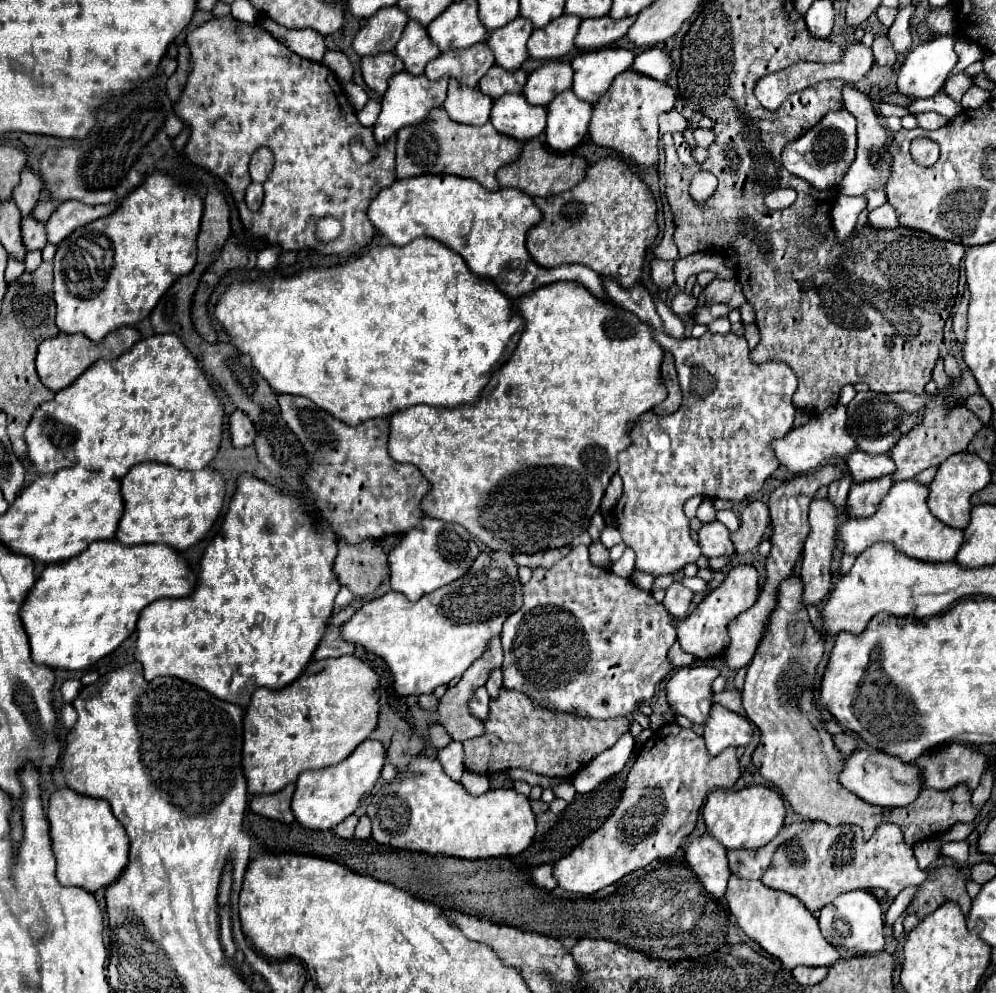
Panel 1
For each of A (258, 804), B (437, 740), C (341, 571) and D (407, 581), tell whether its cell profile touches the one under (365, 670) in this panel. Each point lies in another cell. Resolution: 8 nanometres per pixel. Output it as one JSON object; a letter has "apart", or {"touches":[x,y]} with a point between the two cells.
{"A":{"touches":[273,792]},"B":"apart","C":"apart","D":"apart"}

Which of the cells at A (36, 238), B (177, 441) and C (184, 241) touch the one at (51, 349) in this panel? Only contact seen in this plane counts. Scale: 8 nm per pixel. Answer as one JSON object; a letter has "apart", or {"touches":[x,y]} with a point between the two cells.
{"A":"apart","B":{"touches":[86,370]},"C":{"touches":[100,340]}}

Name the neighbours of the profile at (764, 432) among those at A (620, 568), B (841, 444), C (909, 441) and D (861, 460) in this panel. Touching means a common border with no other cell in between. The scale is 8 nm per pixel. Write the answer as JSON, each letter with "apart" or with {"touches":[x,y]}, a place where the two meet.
{"A":{"touches":[634,554]},"B":{"touches":[773,449]},"C":"apart","D":"apart"}

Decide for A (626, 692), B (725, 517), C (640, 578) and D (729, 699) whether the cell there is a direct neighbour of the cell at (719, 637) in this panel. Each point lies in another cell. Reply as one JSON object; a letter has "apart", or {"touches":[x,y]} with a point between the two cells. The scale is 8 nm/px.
{"A":{"touches":[676,631]},"B":"apart","C":"apart","D":"apart"}

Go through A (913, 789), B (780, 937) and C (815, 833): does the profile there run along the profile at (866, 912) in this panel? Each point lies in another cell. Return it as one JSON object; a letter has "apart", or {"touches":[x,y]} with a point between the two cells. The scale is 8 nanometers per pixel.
{"A":"apart","B":{"touches":[824,936]},"C":{"touches":[842,894]}}

